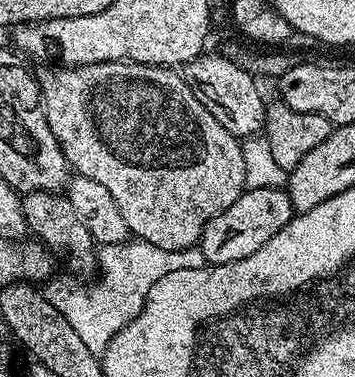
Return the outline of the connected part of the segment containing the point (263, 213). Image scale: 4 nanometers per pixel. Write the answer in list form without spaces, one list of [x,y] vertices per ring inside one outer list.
[[[245,188],[239,199],[207,222],[199,241],[206,265],[239,262],[239,258],[255,254],[259,246],[271,242],[283,226],[292,222],[294,215],[293,203],[285,188]]]

